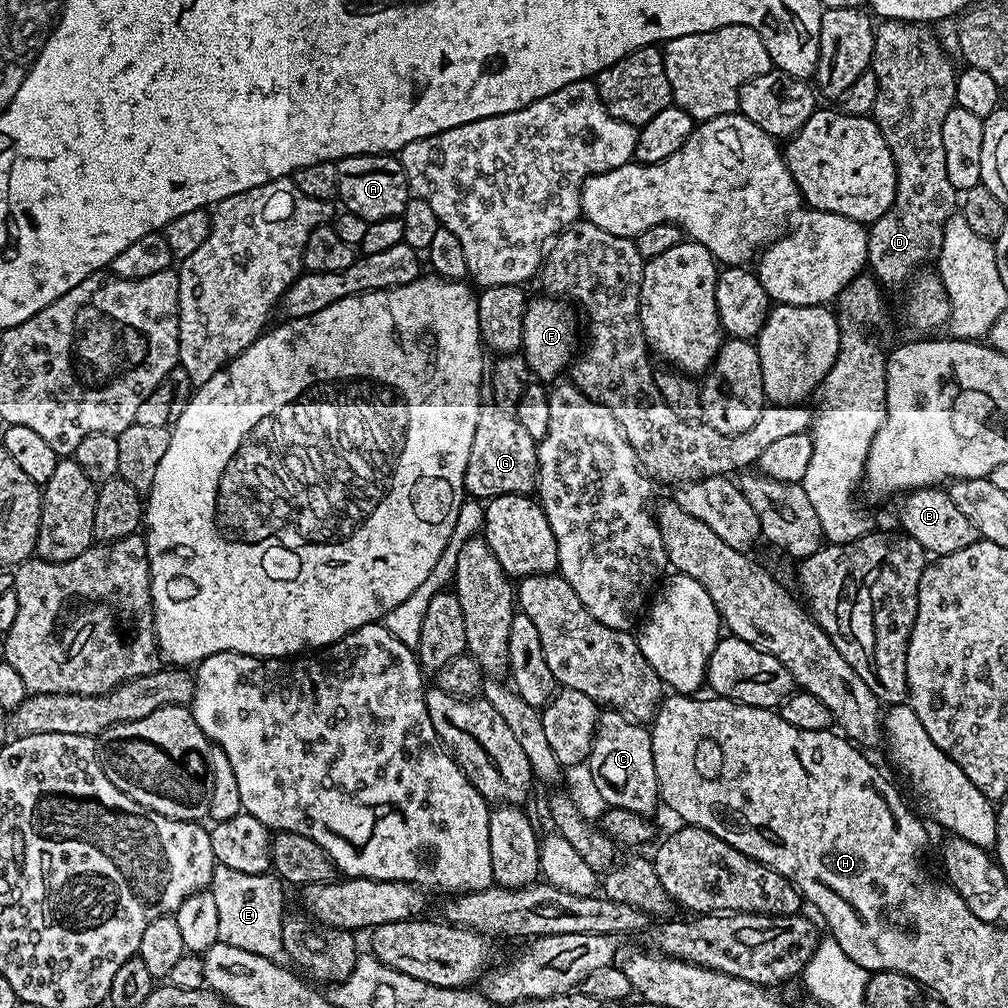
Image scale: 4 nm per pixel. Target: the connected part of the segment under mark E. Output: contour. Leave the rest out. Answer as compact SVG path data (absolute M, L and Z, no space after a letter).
M217 866L212 871L210 891L214 898L214 906L218 906L219 943L238 946L238 950L250 950L250 954L279 961L284 956L280 933L282 916L281 913L276 913L276 891L279 888L282 888L282 881L275 874L242 874L242 870Z

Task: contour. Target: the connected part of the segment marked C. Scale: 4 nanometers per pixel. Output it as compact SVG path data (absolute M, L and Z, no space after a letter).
M604 710L598 716L599 728L588 751L586 769L592 775L596 792L608 808L621 808L651 817L661 803L658 774L654 774L652 734L643 723L630 720L615 710Z

